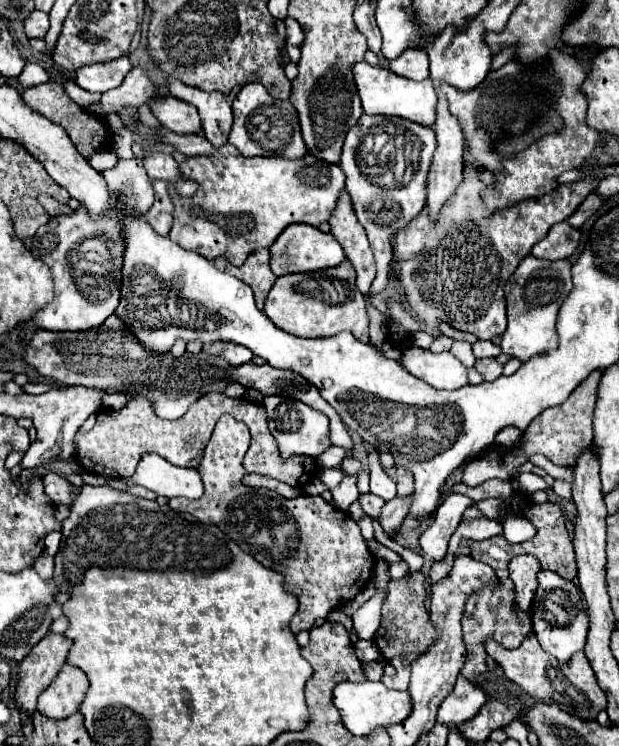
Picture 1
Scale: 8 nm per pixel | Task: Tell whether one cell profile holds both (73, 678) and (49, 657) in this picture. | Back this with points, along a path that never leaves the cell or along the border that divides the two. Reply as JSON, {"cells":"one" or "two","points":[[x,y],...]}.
{"cells":"two","points":[[37,710],[38,697],[52,683],[58,671],[67,662]]}

